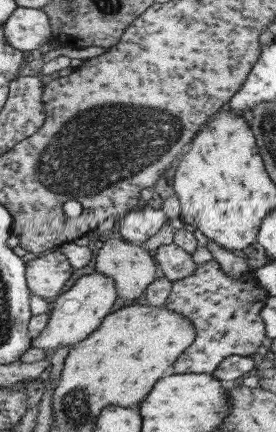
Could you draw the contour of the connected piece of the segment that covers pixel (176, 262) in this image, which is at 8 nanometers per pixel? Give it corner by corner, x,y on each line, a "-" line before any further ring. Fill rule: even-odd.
174,242
156,247
153,261
159,275
168,282
185,279
195,271
195,264
191,261
191,254
180,249

